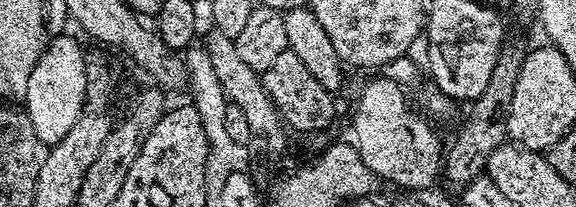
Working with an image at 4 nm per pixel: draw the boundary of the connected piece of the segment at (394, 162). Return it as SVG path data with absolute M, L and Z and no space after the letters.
M376 75L373 81L364 85L364 90L356 97L356 106L352 109L352 129L356 132L354 147L360 152L360 158L365 169L373 178L389 181L392 185L401 185L401 190L416 191L412 189L428 189L442 173L442 146L436 138L427 120L423 116L415 117L408 101L404 98L405 90L396 82L383 75Z

